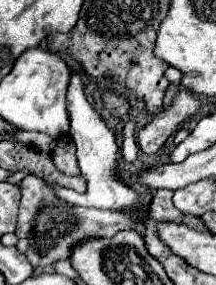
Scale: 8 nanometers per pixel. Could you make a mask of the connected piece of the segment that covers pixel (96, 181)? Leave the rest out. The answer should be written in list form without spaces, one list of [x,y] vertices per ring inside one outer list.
[[[68,59],[70,65],[70,85],[68,85],[68,119],[70,119],[70,137],[76,143],[76,157],[80,171],[84,179],[88,181],[86,193],[76,193],[76,191],[60,187],[53,183],[47,183],[52,191],[64,199],[70,205],[80,205],[80,207],[96,207],[96,209],[128,209],[140,201],[138,193],[122,179],[122,169],[118,161],[118,145],[116,145],[116,135],[108,127],[108,123],[102,119],[102,115],[88,103],[84,95],[84,83],[82,83],[82,65],[74,59]]]

